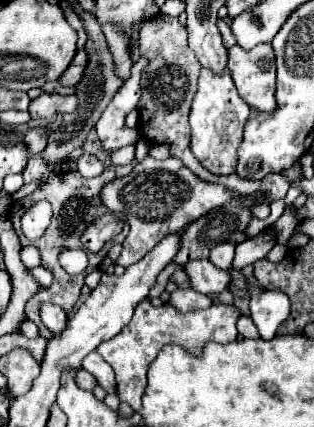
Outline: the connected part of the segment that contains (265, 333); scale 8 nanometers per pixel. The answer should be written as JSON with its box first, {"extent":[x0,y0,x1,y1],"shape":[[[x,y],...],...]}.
{"extent":[229,270,291,340],"shape":[[[229,270],[231,282],[239,282],[241,290],[247,290],[251,296],[251,320],[255,322],[263,340],[271,340],[277,328],[289,318],[291,302],[289,296],[279,290],[265,290],[261,286],[253,286],[247,282],[241,270]]]}

